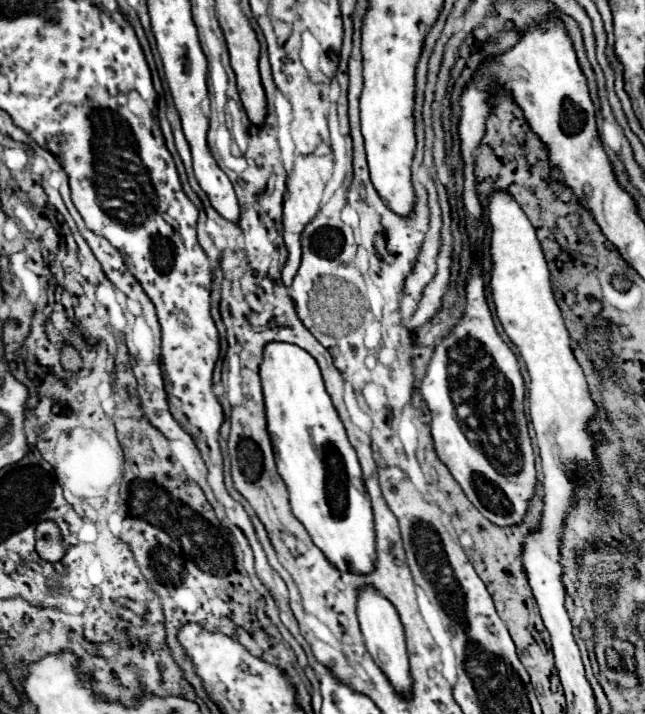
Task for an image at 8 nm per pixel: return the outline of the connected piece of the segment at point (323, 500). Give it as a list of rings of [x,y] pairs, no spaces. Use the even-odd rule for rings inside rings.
[[[268,342],[262,354],[260,380],[264,390],[266,420],[268,420],[268,432],[270,432],[272,448],[276,456],[276,466],[284,484],[288,486],[292,514],[304,524],[314,544],[326,554],[326,558],[338,570],[354,570],[362,574],[372,572],[374,560],[376,560],[376,540],[374,540],[374,520],[372,520],[370,498],[362,482],[362,470],[356,458],[356,450],[348,442],[346,428],[336,408],[332,406],[318,362],[304,348],[296,344]]]

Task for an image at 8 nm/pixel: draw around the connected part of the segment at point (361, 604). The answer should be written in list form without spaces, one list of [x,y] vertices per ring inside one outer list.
[[[362,586],[360,588],[358,604],[356,606],[358,606],[356,612],[358,612],[358,620],[360,620],[360,630],[362,630],[362,636],[364,636],[368,652],[372,654],[374,662],[384,670],[384,674],[388,676],[392,686],[402,696],[408,698],[410,696],[412,678],[410,678],[410,670],[408,670],[408,654],[406,654],[406,644],[404,644],[404,628],[402,628],[402,622],[398,618],[396,608],[374,586]]]

